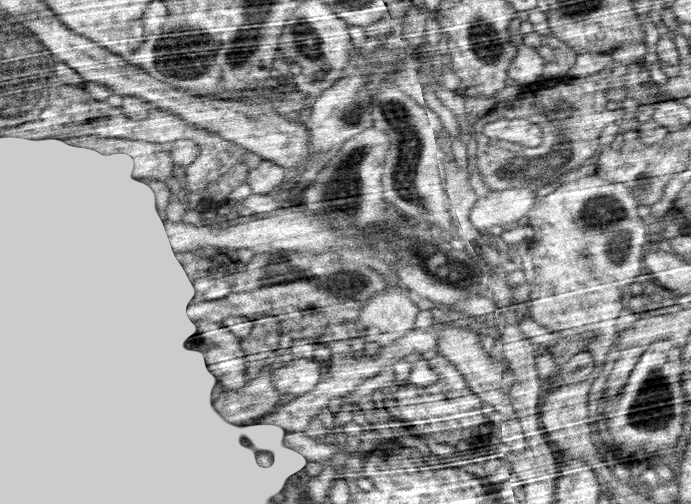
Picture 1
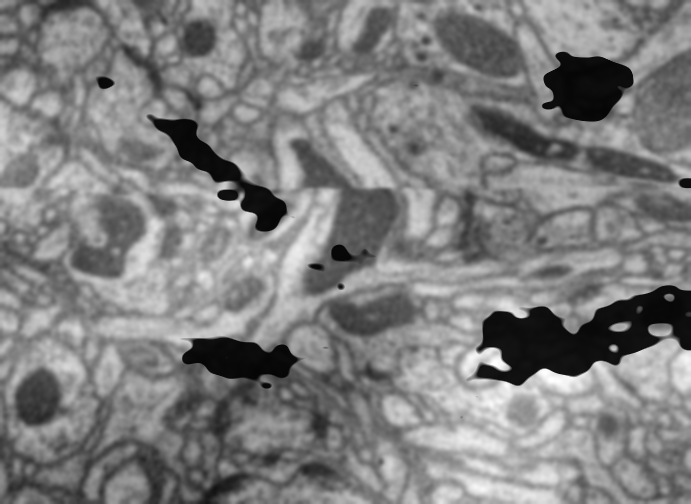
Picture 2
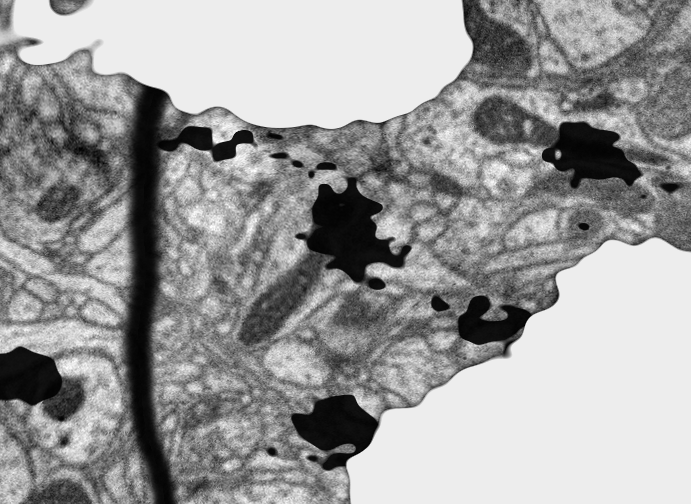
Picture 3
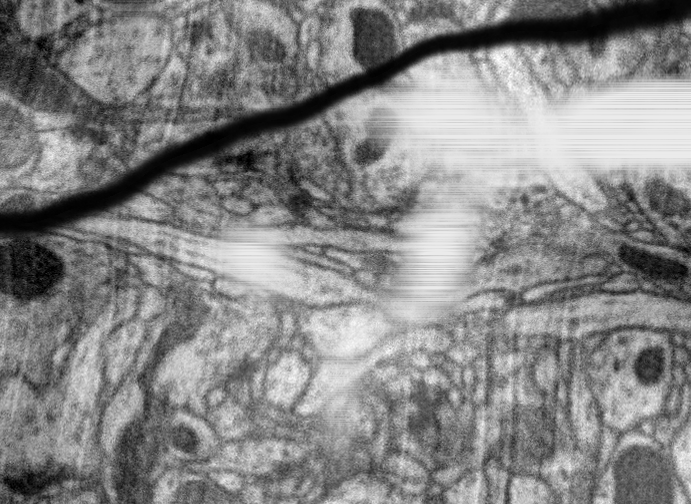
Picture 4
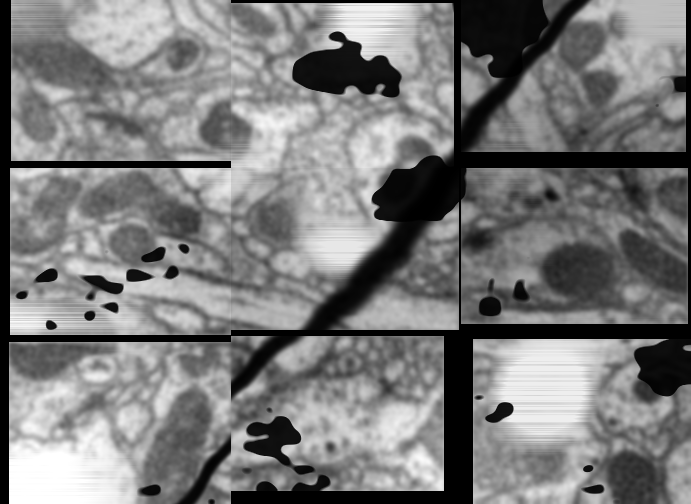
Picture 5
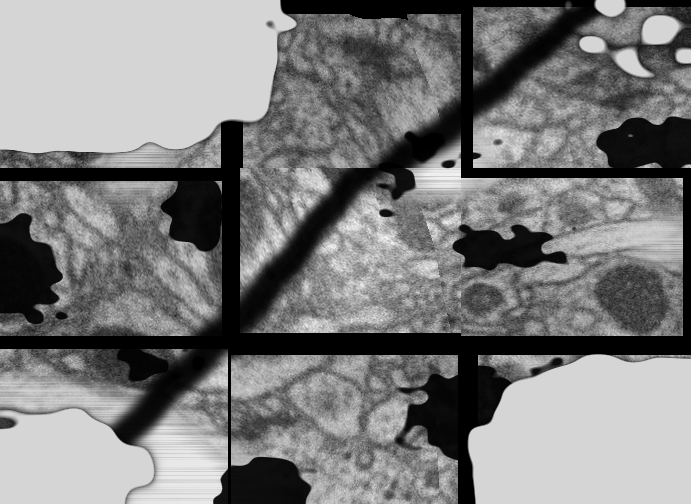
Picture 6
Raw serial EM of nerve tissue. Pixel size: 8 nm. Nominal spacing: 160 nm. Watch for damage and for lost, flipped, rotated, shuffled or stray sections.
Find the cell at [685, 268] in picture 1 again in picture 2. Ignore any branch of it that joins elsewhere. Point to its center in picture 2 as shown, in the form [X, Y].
[49, 249]

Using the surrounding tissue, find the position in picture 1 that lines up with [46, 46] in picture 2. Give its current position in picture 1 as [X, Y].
[654, 95]

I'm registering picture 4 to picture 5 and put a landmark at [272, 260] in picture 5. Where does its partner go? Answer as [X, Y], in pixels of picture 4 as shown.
[239, 219]

